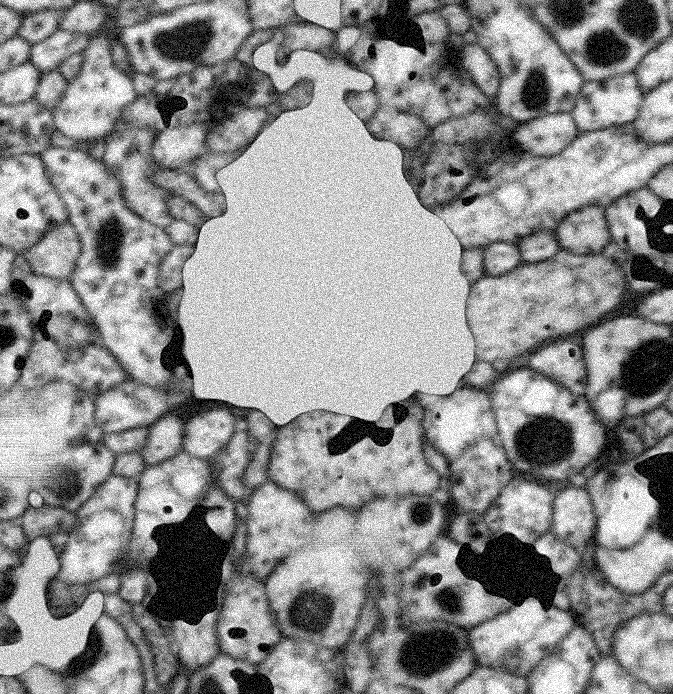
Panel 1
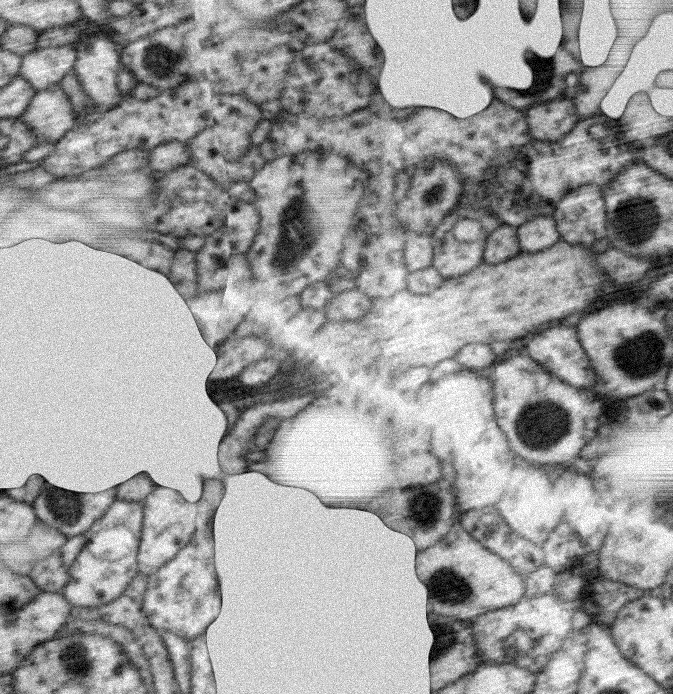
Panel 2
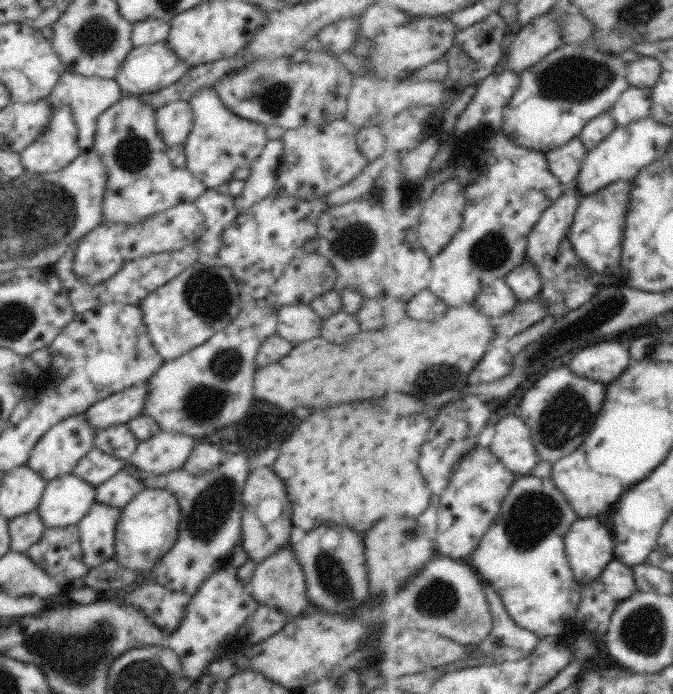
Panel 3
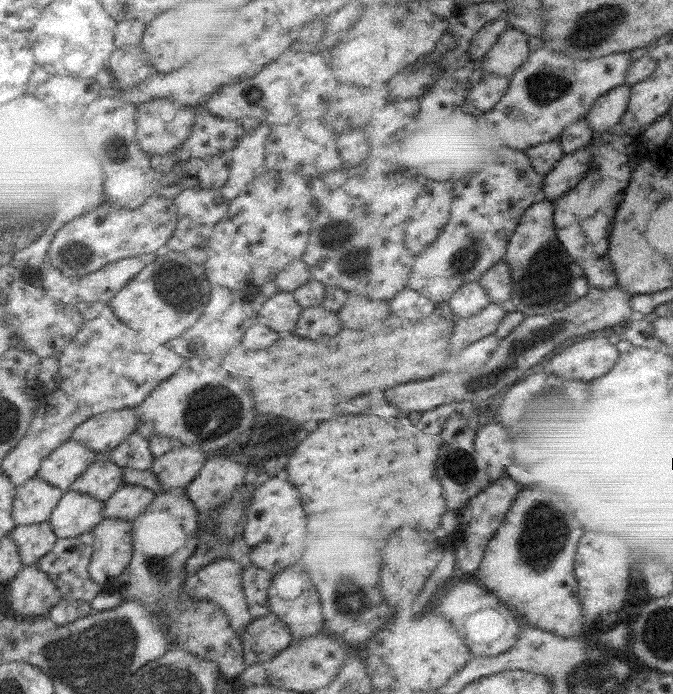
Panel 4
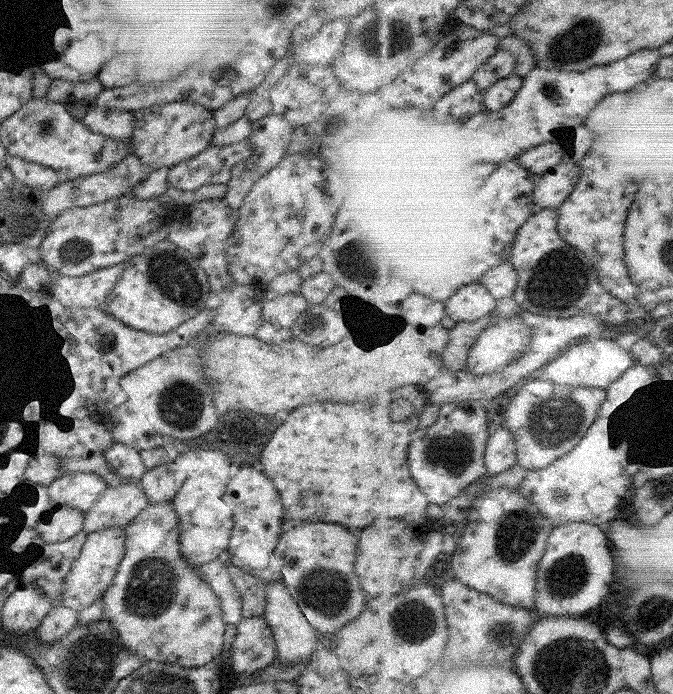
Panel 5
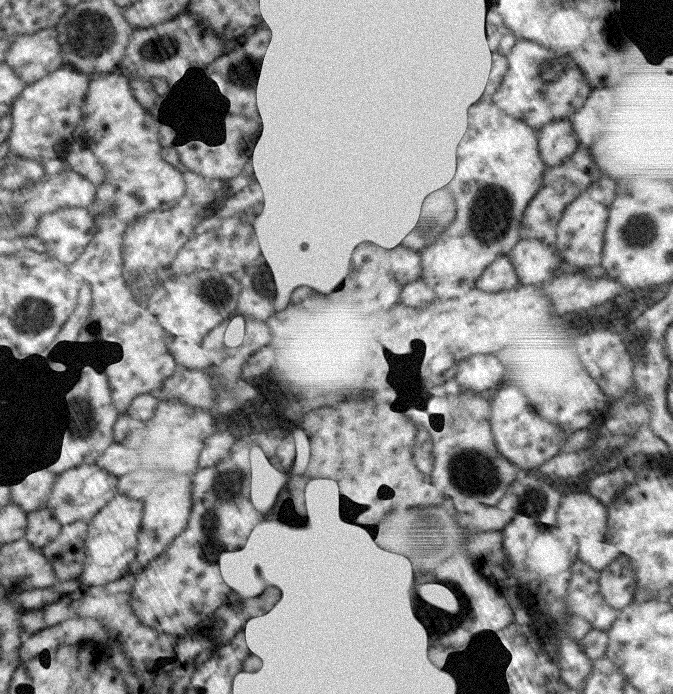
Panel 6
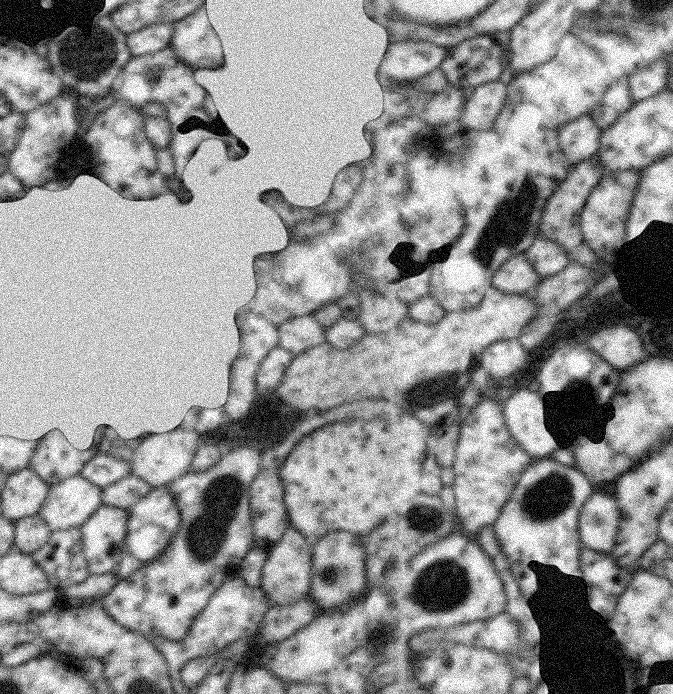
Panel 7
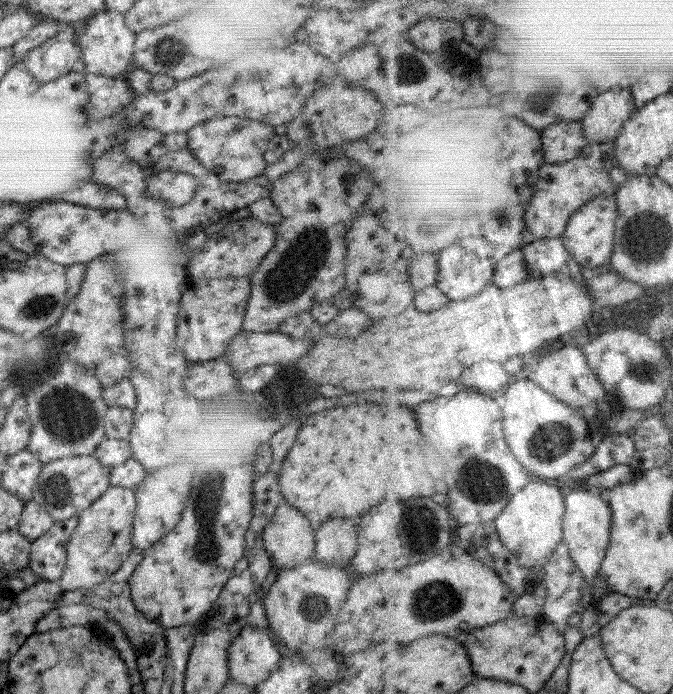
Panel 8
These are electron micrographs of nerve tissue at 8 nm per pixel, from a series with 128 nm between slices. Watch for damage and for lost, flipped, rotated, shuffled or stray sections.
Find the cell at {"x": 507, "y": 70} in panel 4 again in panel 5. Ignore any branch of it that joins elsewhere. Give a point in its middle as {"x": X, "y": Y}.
{"x": 501, "y": 65}

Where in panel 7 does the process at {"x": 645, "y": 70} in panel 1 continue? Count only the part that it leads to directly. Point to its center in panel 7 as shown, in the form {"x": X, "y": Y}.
{"x": 646, "y": 84}

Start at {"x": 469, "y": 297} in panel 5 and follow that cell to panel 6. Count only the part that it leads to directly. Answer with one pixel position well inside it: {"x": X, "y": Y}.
{"x": 502, "y": 276}

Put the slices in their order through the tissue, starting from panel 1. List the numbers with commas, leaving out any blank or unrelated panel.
1, 2, 8, 6, 7, 3, 4, 5

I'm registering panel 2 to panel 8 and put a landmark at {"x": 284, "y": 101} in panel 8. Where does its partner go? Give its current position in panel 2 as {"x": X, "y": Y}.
{"x": 277, "y": 83}

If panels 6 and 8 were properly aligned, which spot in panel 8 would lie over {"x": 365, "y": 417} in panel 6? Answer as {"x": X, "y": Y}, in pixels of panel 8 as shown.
{"x": 375, "y": 422}

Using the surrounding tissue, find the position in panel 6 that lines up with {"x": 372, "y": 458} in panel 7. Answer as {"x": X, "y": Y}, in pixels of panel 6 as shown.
{"x": 361, "y": 444}

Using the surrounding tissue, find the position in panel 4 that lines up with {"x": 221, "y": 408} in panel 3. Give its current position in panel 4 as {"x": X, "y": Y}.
{"x": 237, "y": 414}

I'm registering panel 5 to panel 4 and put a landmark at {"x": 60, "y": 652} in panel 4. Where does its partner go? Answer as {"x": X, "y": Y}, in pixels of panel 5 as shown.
{"x": 51, "y": 654}

